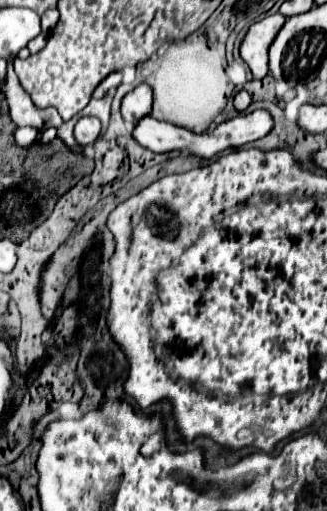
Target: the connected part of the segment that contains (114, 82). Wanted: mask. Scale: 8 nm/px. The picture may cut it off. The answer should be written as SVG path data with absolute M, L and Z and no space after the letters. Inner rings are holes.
M117 71L117 73L111 73L111 75L107 75L107 77L101 81L101 85L95 89L93 97L95 97L95 99L101 99L101 97L105 97L105 93L107 93L109 89L115 89L119 83L121 83L121 73L119 73L119 71Z

